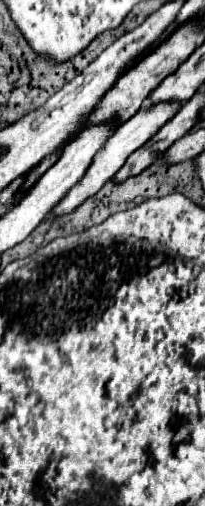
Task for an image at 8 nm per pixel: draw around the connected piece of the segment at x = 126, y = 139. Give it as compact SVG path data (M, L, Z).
M166 102L166 106L142 106L128 122L124 122L124 124L114 132L114 136L106 142L106 146L96 154L96 158L94 158L92 166L88 168L86 176L78 182L78 186L74 186L74 188L64 196L64 200L52 210L52 214L56 214L56 216L68 214L68 212L72 212L74 208L78 208L90 194L96 194L96 192L106 184L106 180L110 180L110 178L122 168L122 164L126 162L126 158L128 158L134 150L142 148L142 146L150 140L150 136L154 136L180 108L182 108L182 102L174 102L174 106L170 106L170 102Z

